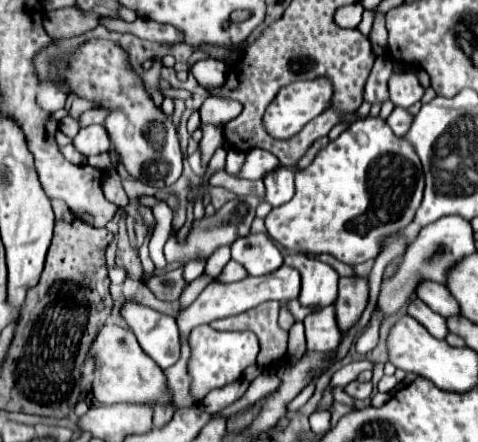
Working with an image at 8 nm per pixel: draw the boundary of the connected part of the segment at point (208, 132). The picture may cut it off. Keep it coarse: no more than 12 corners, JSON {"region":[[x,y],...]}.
{"region":[[201,125],[203,163],[223,145],[223,127]]}

